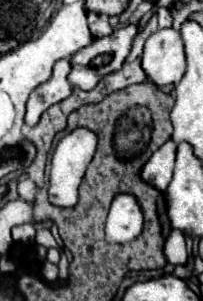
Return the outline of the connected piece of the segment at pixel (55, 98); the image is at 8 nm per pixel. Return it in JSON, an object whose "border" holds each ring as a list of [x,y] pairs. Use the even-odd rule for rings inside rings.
{"border":[[[68,59],[58,61],[52,69],[52,77],[30,93],[26,101],[26,117],[24,117],[26,125],[34,127],[48,107],[60,103],[72,93],[72,85],[68,85],[68,69],[70,69]]]}

